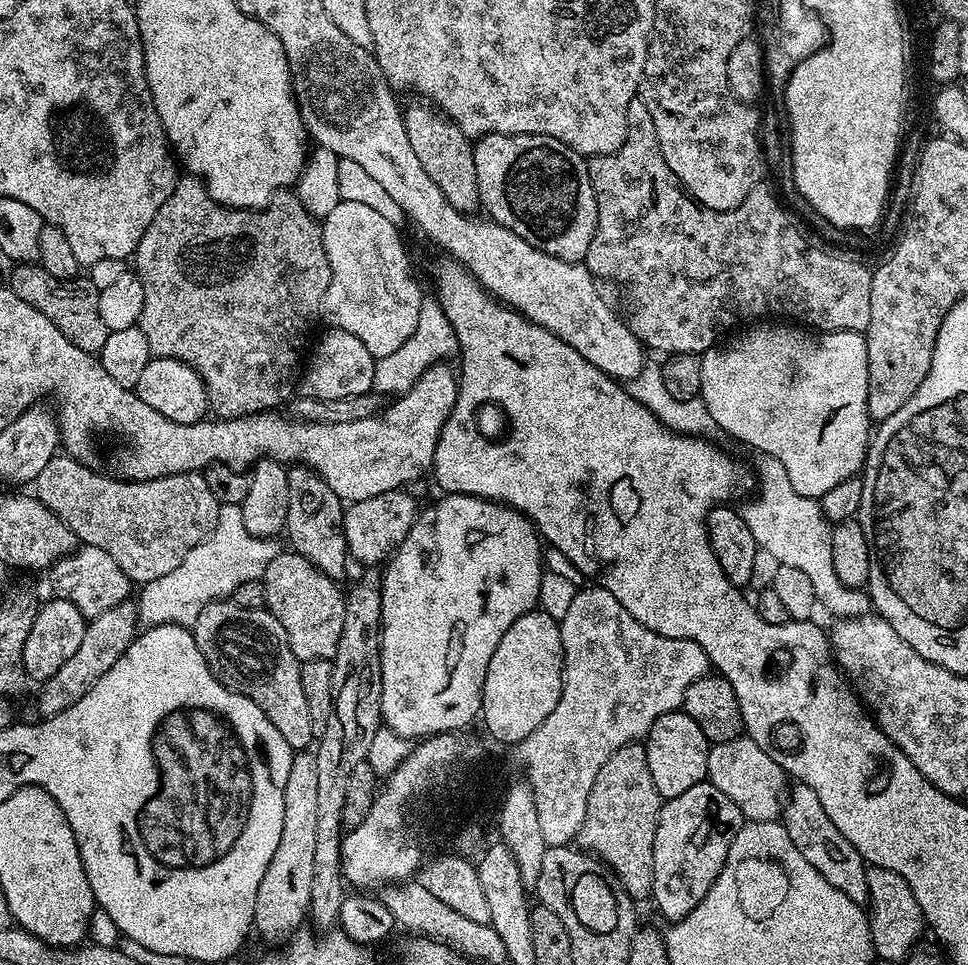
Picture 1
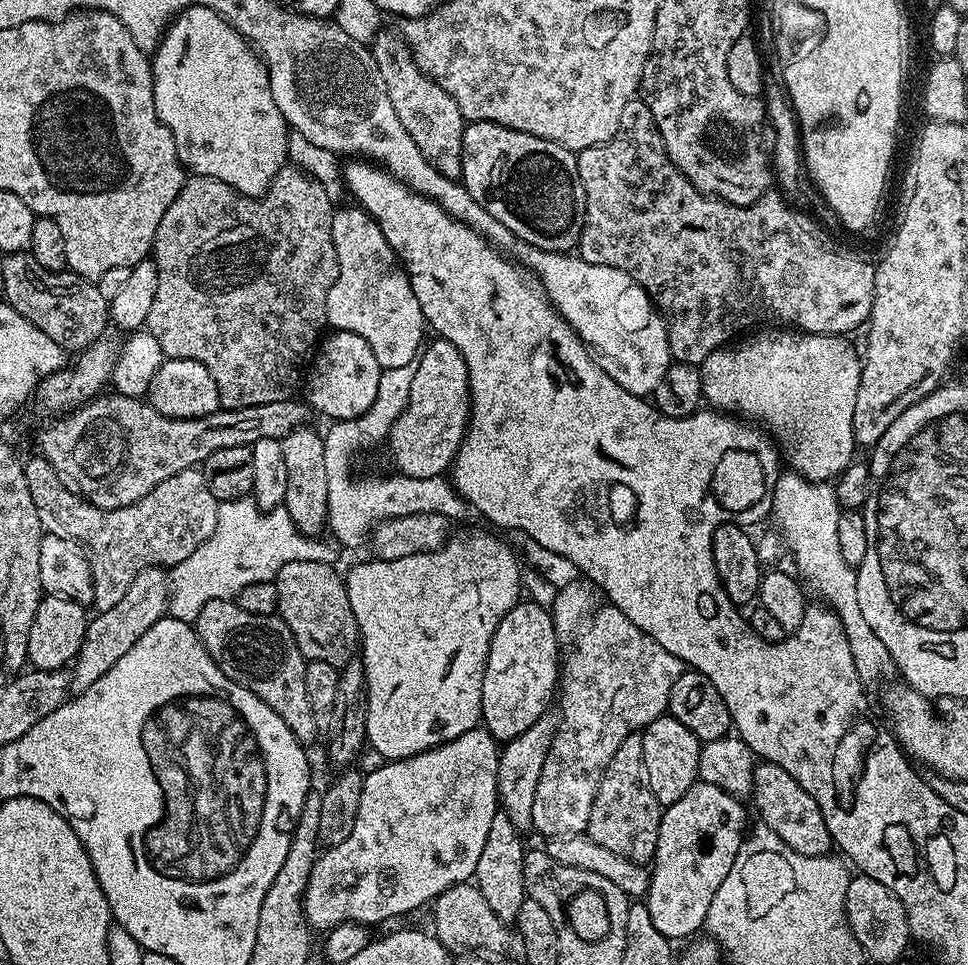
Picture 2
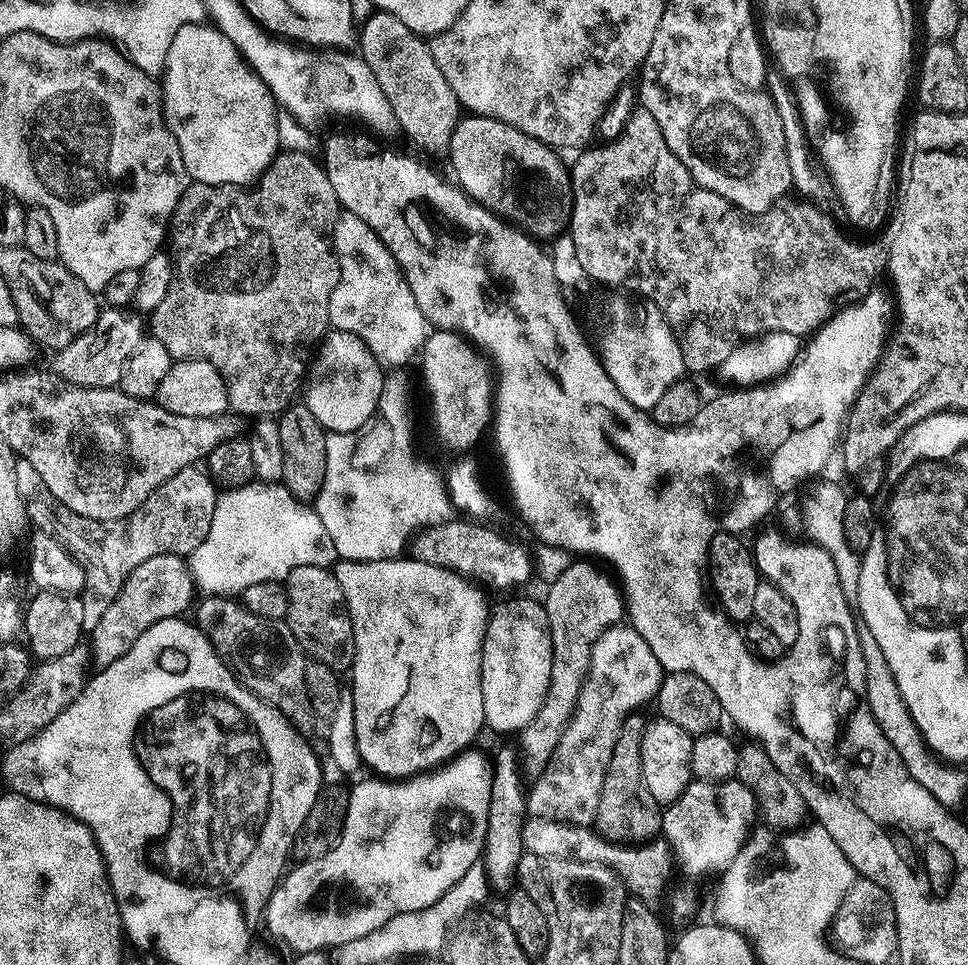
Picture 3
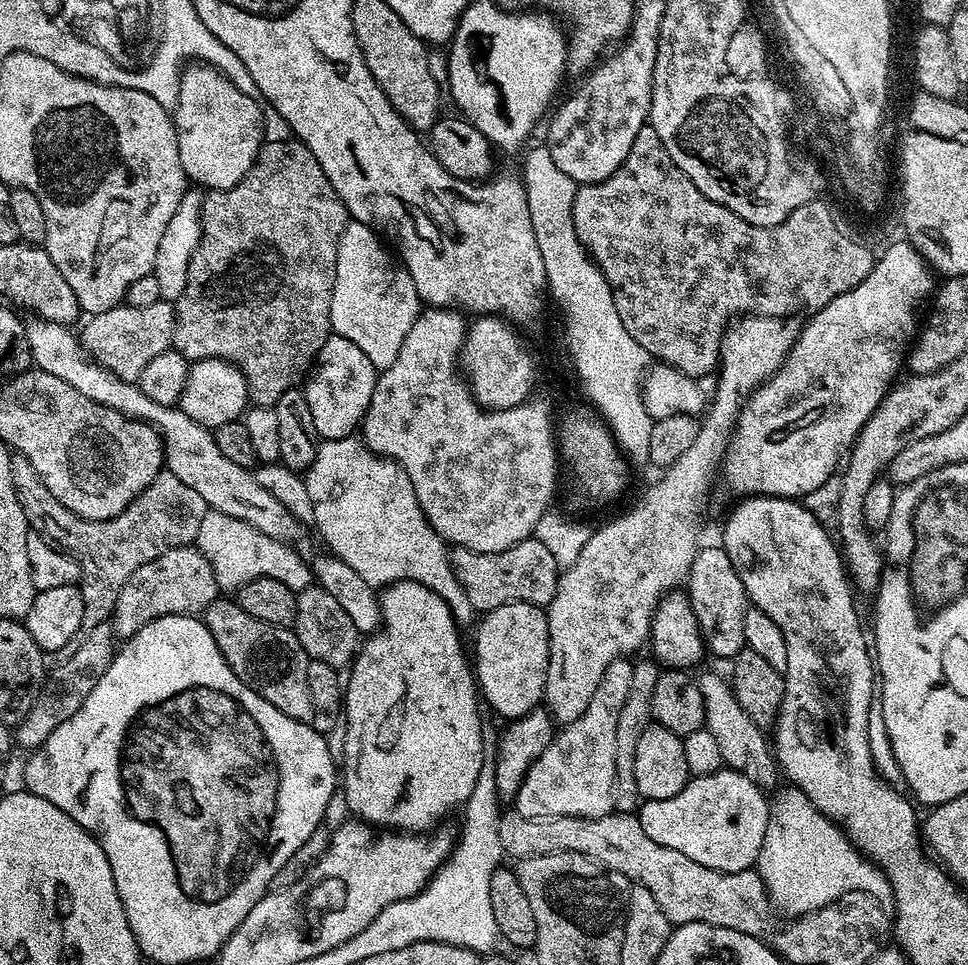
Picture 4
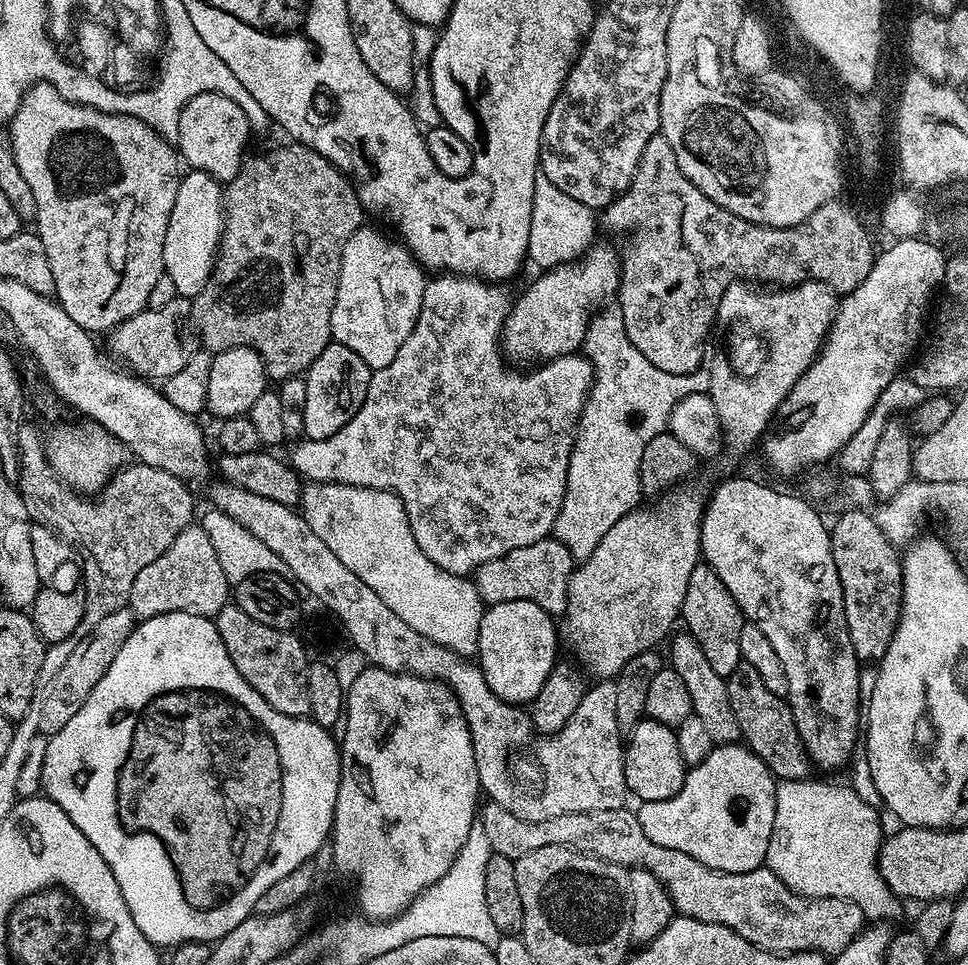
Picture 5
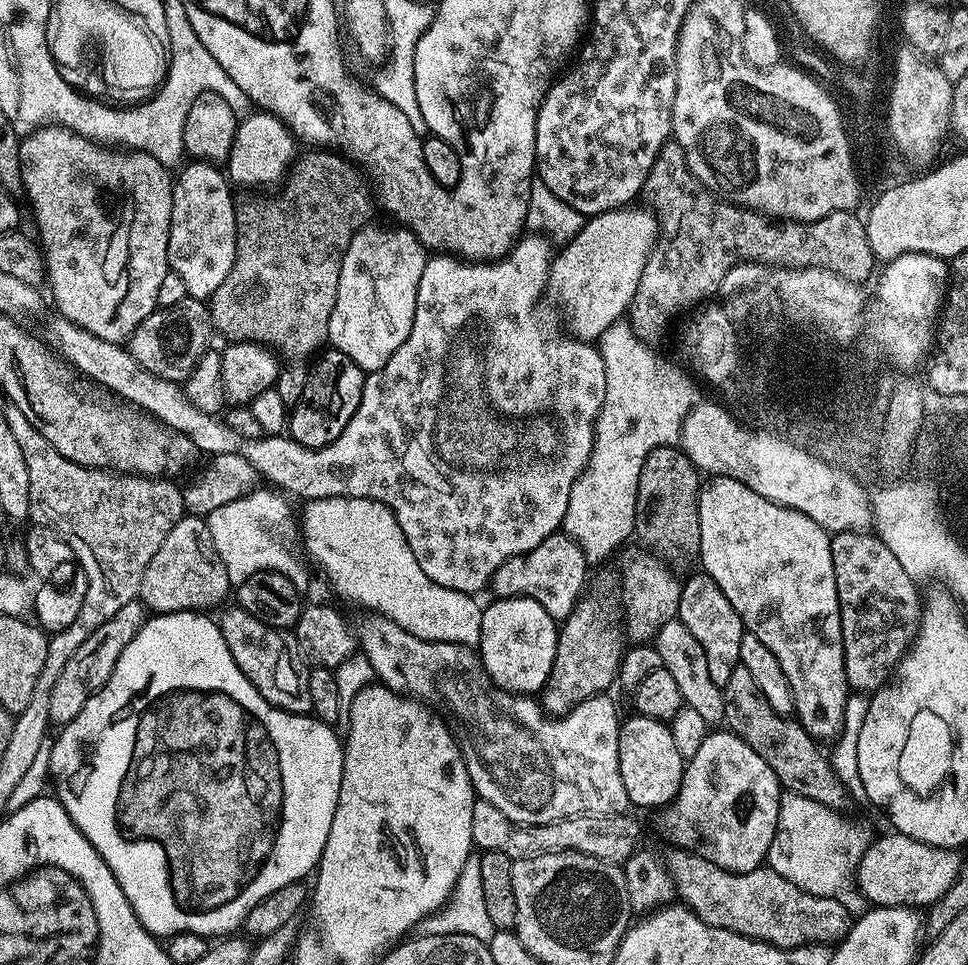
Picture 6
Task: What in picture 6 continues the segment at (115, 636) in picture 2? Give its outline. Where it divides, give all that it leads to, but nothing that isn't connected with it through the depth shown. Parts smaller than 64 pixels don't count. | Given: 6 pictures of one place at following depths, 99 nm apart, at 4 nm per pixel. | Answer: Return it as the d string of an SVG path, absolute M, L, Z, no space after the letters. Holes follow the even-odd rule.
M177 530L166 534L162 546L158 546L158 554L152 559L155 571L168 576L169 588L164 596L171 607L176 610L204 610L207 604L223 605L224 599L229 599L230 585L226 566L222 566L222 558L218 558L218 550L214 550L214 542L210 535L201 530L183 532Z

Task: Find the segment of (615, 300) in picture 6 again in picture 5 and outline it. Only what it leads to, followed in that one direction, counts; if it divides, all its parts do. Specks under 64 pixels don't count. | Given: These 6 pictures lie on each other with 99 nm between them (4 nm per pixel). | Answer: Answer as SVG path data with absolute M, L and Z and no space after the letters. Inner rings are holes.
M593 243L580 259L573 260L570 264L560 264L556 268L547 269L517 300L515 297L504 323L504 330L500 333L501 349L513 365L532 366L537 362L547 362L559 356L570 356L581 351L594 310L605 303L603 300L607 296L615 297L620 286L620 256L617 249L615 252L610 245L600 243Z

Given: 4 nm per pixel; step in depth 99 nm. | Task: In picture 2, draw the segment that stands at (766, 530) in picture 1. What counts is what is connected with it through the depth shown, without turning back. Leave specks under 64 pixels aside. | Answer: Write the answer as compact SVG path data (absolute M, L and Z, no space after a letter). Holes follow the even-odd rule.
M791 470L781 471L776 479L771 515L774 520L776 516L777 526L784 531L784 540L796 559L795 571L799 579L809 589L812 587L824 599L821 601L840 619L850 642L850 654L854 654L858 678L865 686L872 686L879 682L884 664L889 663L888 651L886 646L882 646L882 638L878 638L878 634L870 630L870 625L862 614L858 603L856 569L842 562L842 550L838 546L838 518L841 511L836 489L831 483L808 480Z

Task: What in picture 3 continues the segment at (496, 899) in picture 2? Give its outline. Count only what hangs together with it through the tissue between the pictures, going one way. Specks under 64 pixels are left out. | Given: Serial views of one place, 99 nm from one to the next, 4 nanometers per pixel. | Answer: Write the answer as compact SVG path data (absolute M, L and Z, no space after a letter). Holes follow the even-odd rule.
M515 747L498 749L491 766L490 810L486 814L482 863L489 885L504 894L517 883L516 867L525 853L521 832L526 819L526 784L523 784L520 753Z

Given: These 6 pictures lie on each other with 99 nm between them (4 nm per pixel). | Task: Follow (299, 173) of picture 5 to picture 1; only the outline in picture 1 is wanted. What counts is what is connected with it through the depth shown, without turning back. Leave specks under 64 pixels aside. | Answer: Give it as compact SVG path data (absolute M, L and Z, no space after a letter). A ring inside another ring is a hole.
M184 174L179 177L174 186L174 190L170 194L170 198L166 198L166 202L162 202L162 206L158 206L158 214L154 214L154 222L150 222L150 226L146 226L146 234L142 234L142 242L138 242L134 253L134 271L136 277L142 282L144 287L144 301L142 302L142 314L140 315L139 327L142 330L142 334L146 336L146 342L150 346L153 357L165 356L171 360L177 360L182 362L186 366L190 366L195 372L200 375L202 382L206 386L206 394L208 395L208 407L219 419L222 420L237 420L240 416L254 416L257 414L269 413L273 410L279 409L279 404L287 405L289 401L293 399L294 393L298 388L298 373L302 368L302 357L305 355L306 349L309 347L310 339L308 340L308 300L316 300L316 302L323 301L324 291L328 288L328 283L332 275L330 274L330 266L328 265L328 259L326 258L326 250L322 246L322 234L320 233L322 224L315 216L311 216L304 207L301 206L300 201L296 199L295 195L288 194L285 200L281 198L273 199L272 203L267 204L264 208L228 208L225 204L219 204L208 192L208 188L205 186L204 181L199 176L193 176L191 174Z

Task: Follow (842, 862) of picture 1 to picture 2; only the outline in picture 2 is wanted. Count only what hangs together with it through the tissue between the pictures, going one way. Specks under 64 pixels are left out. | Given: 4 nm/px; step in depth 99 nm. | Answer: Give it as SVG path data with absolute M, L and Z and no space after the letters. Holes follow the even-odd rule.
M760 762L752 769L752 790L750 800L756 803L759 823L765 824L790 850L803 856L826 856L833 851L830 830L826 830L826 822L822 818L822 810L818 810L818 802L802 790L802 786L782 766Z

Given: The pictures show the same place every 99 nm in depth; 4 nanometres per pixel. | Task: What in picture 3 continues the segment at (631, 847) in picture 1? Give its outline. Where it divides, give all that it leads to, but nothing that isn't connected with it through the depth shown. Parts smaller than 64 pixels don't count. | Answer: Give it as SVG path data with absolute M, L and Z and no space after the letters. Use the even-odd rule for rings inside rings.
M633 714L626 718L618 734L618 742L614 742L614 754L610 754L610 766L606 766L594 827L608 840L648 842L662 828L661 805L656 803L650 790L646 790L646 782L642 778L642 734L646 723L645 717L642 717L643 715Z

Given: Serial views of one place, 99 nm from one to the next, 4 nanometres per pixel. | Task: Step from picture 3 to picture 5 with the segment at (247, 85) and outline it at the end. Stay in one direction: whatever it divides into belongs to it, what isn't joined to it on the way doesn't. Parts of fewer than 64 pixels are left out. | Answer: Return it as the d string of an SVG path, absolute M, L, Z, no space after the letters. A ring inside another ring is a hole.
M203 92L186 102L182 118L178 118L178 134L174 144L189 169L227 182L237 176L245 163L244 147L248 144L248 136L248 119L246 114L242 114L242 106L238 106L238 102L230 102L230 98L217 92Z

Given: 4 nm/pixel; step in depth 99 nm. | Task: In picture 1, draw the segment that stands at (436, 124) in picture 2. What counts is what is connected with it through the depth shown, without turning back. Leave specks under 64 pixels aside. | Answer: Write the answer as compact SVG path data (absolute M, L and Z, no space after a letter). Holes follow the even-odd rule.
M416 102L413 108L403 109L405 132L409 135L411 149L418 154L423 169L442 190L450 206L465 214L475 213L481 207L478 194L478 174L474 166L473 145L461 128L448 119L439 108Z

